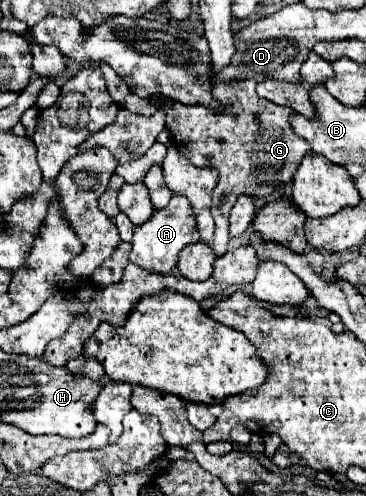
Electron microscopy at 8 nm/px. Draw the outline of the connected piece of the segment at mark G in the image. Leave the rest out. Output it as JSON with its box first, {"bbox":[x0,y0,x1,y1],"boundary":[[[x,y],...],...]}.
{"bbox":[166,79,310,257],"boundary":[[[255,79],[216,85],[212,89],[212,97],[226,105],[224,113],[212,113],[212,109],[204,109],[204,105],[190,107],[180,103],[174,103],[166,113],[166,129],[172,133],[174,147],[184,153],[192,165],[218,171],[218,185],[212,193],[212,217],[216,221],[216,233],[214,241],[210,243],[218,257],[226,253],[226,243],[230,239],[228,215],[236,203],[236,197],[240,193],[262,197],[266,195],[266,187],[272,183],[284,183],[288,179],[292,181],[302,157],[310,153],[308,143],[296,137],[290,129],[288,117],[292,109],[260,99],[256,86]]]}

